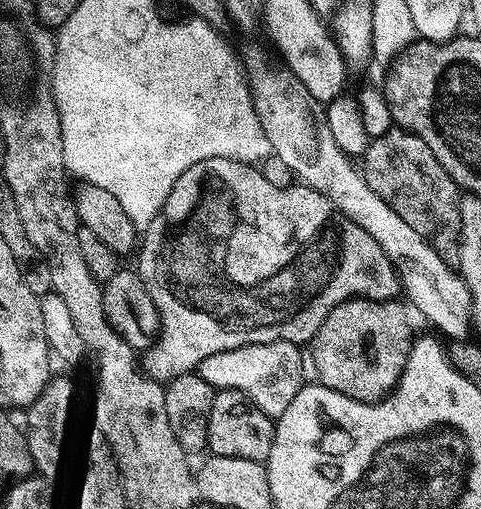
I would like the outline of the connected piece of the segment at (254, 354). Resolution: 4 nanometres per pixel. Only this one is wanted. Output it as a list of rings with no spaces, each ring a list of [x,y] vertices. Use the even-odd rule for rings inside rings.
[[[281,339],[278,342],[255,343],[206,357],[200,363],[198,373],[217,390],[232,388],[247,393],[268,416],[277,419],[294,401],[306,382],[302,369],[303,354],[299,344]]]

